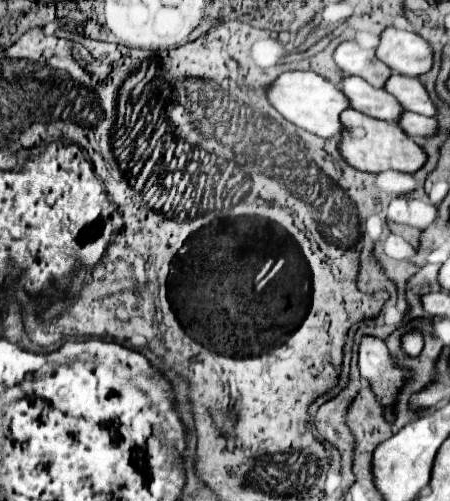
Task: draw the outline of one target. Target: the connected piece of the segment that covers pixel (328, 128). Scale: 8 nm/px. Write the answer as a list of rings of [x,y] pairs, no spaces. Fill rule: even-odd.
[[[285,72],[285,74],[281,74],[269,88],[269,100],[283,118],[287,118],[295,126],[309,130],[321,138],[341,136],[343,134],[341,112],[351,108],[349,98],[339,90],[339,86],[331,84],[329,80],[325,80],[323,76],[319,76],[315,72]]]

